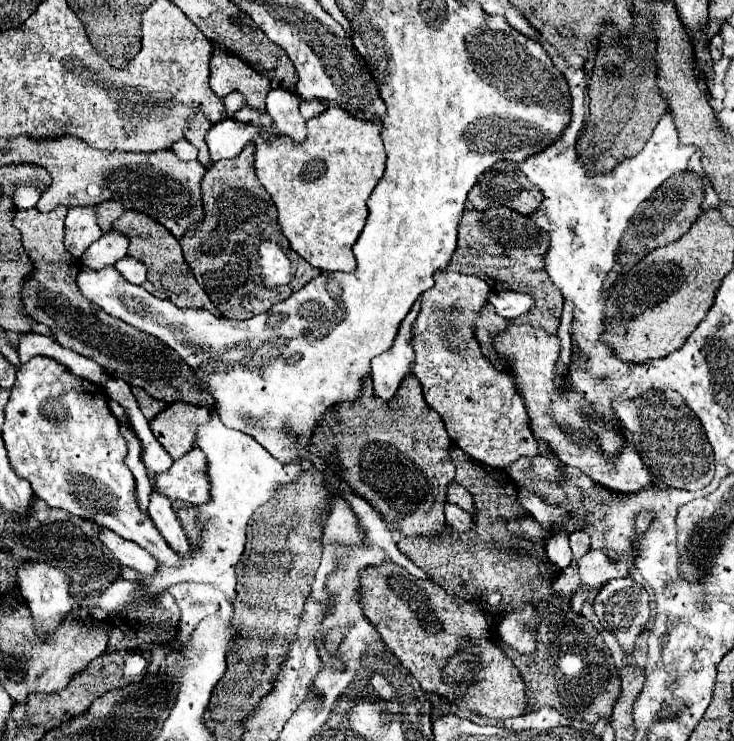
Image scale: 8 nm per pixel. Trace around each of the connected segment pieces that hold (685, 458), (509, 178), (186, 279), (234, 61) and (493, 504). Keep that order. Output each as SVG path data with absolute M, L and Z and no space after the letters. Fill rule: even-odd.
M649 392L631 402L615 402L617 416L623 428L629 432L635 452L639 452L643 464L649 468L657 484L671 488L701 490L715 474L713 448L707 448L707 436L703 436L701 420L683 404L683 398L675 392Z
M501 160L479 176L475 186L469 190L467 200L475 206L475 210L507 206L523 216L529 216L539 206L541 196L513 162Z
M127 210L119 220L117 224L113 226L115 230L127 230L125 234L129 236L129 250L127 254L145 262L147 268L149 268L149 274L147 274L147 280L161 292L167 294L167 298L179 306L179 308L205 308L209 310L211 314L219 314L219 310L215 308L215 304L209 300L207 292L197 284L195 280L195 274L191 272L189 264L185 262L185 256L181 252L181 244L175 236L171 236L171 232L159 224L157 220L153 220L151 216L147 214L141 214L141 212L133 212L133 210Z
M217 48L211 56L211 88L217 96L227 96L233 90L243 92L247 104L257 110L265 110L265 96L271 90L271 80L261 76L255 68L229 54L223 48Z
M451 448L451 458L453 464L457 466L457 476L455 482L461 484L471 496L473 496L473 504L475 504L475 514L473 516L473 528L469 532L459 532L453 526L445 524L445 528L439 534L415 534L415 536L401 536L397 546L419 566L423 568L429 578L439 584L447 594L459 596L475 606L479 606L479 610L485 612L487 616L487 624L489 624L489 640L507 654L507 658L519 668L519 672L523 672L523 678L527 680L529 692L531 692L531 708L527 708L527 712L537 710L543 704L555 706L559 712L567 714L571 720L585 720L589 724L595 724L601 716L609 718L613 704L621 692L621 680L619 674L615 670L613 664L613 656L611 652L607 652L607 646L603 642L603 636L599 636L597 628L583 616L583 614L575 614L571 610L571 598L565 598L561 594L555 594L553 590L553 582L561 576L561 568L551 562L547 558L547 550L545 550L545 542L533 542L527 540L515 532L509 532L507 524L511 520L523 518L523 516L531 516L525 512L525 508L519 502L519 496L515 496L515 484L509 478L509 474L505 470L495 470L495 468L485 468L483 464L479 464L479 460L467 456L463 450L459 448ZM491 592L499 592L503 596L499 606L489 606L487 604L487 596ZM525 606L533 606L539 618L539 626L537 626L537 648L533 654L519 654L513 648L503 648L503 644L497 644L497 628L503 622L503 618L519 612Z

